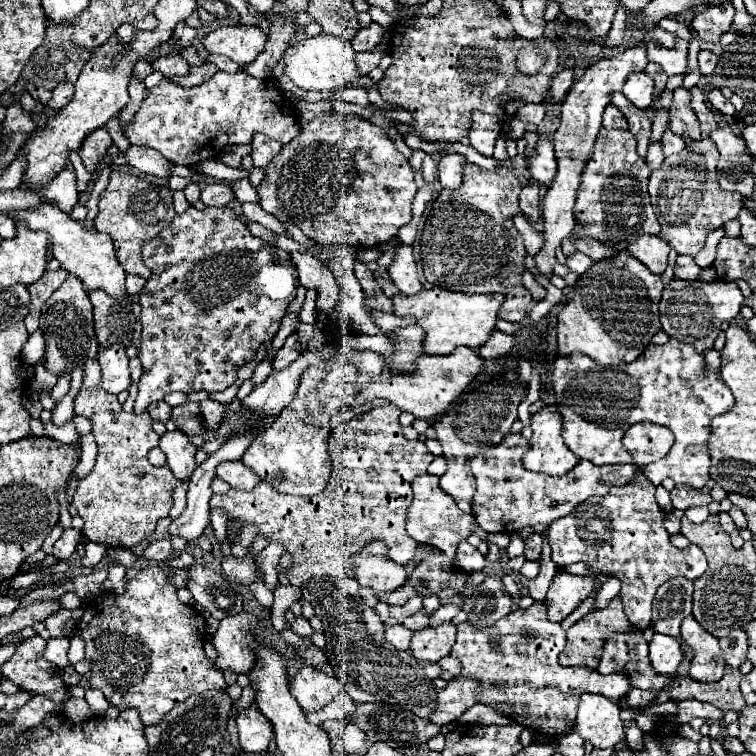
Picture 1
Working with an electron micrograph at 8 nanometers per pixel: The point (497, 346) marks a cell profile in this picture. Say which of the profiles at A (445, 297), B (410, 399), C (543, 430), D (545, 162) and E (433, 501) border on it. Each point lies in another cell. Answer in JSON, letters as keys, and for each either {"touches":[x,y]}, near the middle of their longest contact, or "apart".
{"A":{"touches":[487,340]},"B":{"touches":[480,355]},"C":"apart","D":"apart","E":"apart"}

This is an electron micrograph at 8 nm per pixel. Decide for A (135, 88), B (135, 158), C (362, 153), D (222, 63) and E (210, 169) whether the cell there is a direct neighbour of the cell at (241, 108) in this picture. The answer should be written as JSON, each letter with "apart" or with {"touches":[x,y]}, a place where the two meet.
{"A":{"touches":[137,109]},"B":{"touches":[154,149]},"C":{"touches":[295,136]},"D":{"touches":[230,71]},"E":{"touches":[204,160]}}

